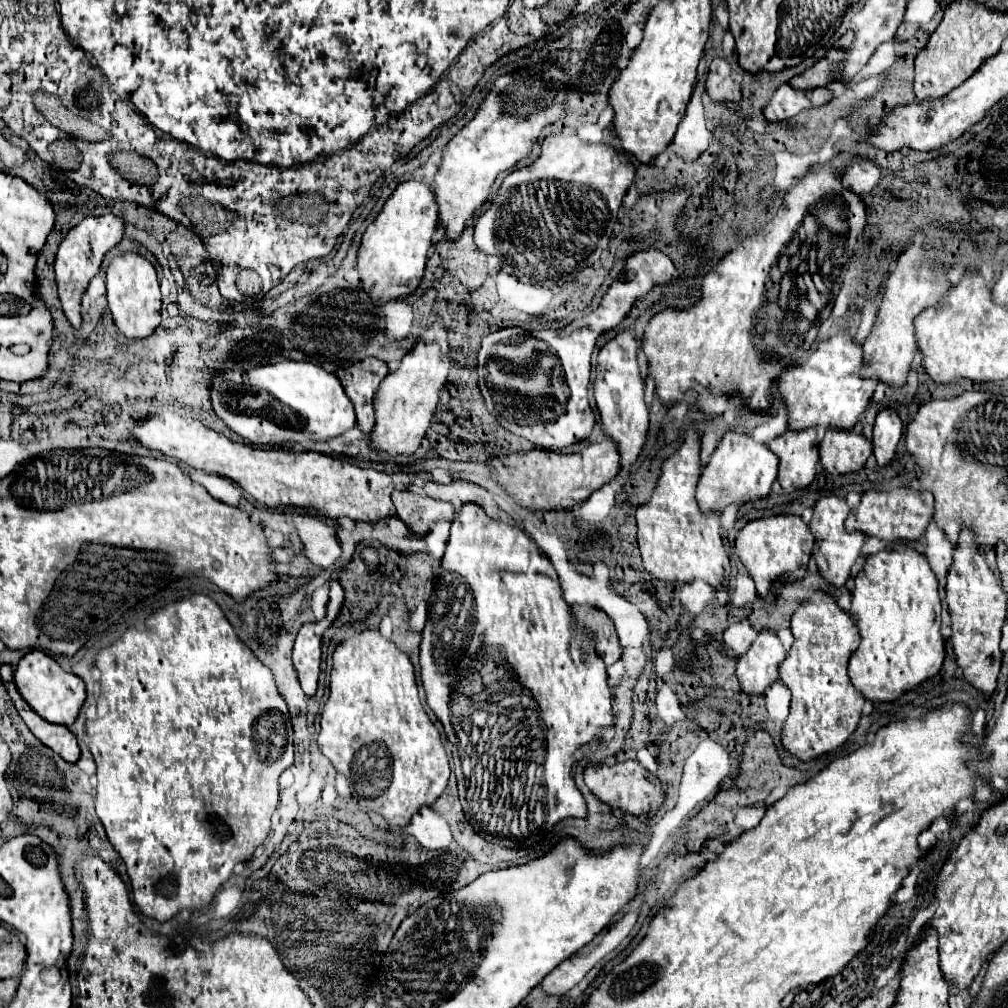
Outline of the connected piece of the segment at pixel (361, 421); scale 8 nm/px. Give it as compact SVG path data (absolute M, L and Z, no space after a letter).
M367 357L349 367L339 367L335 371L345 393L355 405L357 427L363 435L371 435L373 429L373 395L387 375L387 363L375 357Z

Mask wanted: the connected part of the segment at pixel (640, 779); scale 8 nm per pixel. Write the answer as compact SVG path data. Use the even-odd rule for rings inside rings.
M623 761L623 763L615 763L615 765L607 765L607 763L587 765L585 767L585 783L605 803L615 805L621 811L637 815L637 817L655 815L665 797L659 779L653 773L649 773L645 767L641 767L639 761Z

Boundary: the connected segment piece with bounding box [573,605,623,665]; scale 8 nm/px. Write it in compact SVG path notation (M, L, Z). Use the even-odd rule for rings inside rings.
M575 605L573 615L577 617L579 625L595 633L595 639L597 639L595 649L597 649L597 655L605 661L605 665L613 665L615 661L621 659L623 647L619 643L613 621L603 609L597 609L591 605Z

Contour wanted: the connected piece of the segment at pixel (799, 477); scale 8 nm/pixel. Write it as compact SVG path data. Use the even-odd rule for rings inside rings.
M813 427L803 431L787 429L769 443L769 449L779 457L779 481L785 493L813 481L819 463L819 441Z

